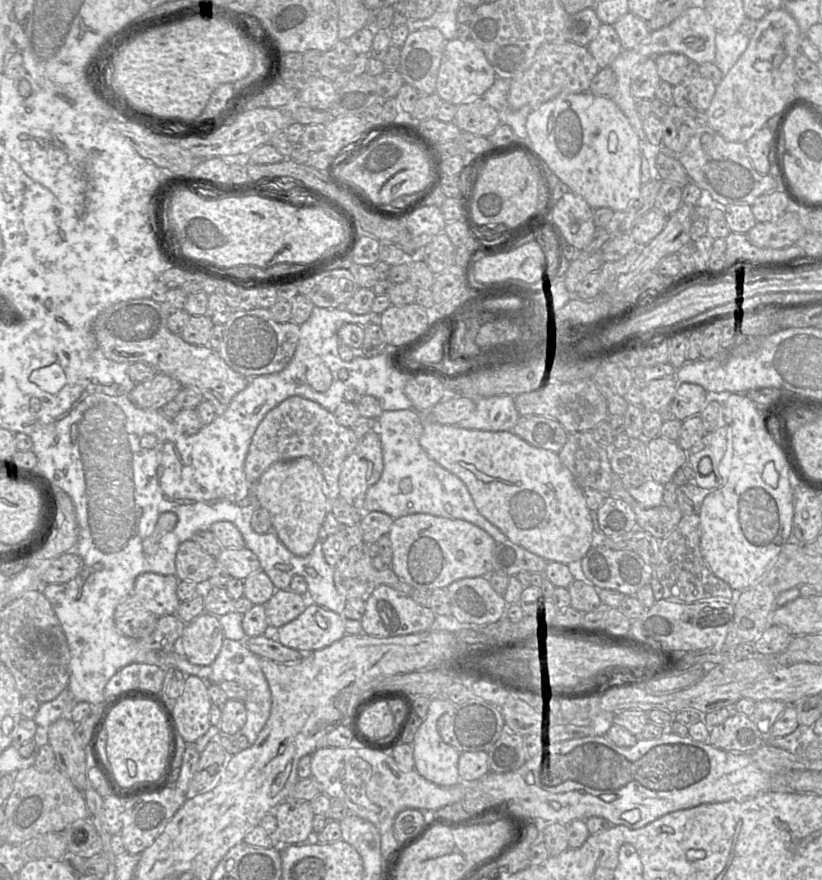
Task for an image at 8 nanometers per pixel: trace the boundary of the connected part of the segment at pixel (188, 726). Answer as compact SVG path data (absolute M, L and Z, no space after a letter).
M186 676L184 690L171 708L178 734L187 744L195 743L209 730L211 704L208 683L198 676Z

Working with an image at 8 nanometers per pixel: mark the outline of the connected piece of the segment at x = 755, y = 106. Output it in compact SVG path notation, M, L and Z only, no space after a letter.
M783 7L768 11L758 20L756 30L750 37L747 48L716 85L715 94L705 111L707 125L727 141L745 143L763 128L771 117L783 112L795 94L797 76L794 70L794 59L799 53L803 36L795 19Z

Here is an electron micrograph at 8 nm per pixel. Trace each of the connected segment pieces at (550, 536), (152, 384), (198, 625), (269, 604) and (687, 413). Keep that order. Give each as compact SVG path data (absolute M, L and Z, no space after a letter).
M424 417L419 443L436 463L466 485L479 513L512 543L547 562L569 564L580 561L595 544L590 509L583 489L562 464L558 453L530 445L513 431L483 431L443 425Z
M157 372L152 378L136 383L129 397L140 408L160 410L176 397L182 387L175 378Z
M203 612L187 623L178 641L178 649L194 665L210 665L218 656L224 634L218 617Z
M289 589L276 590L264 605L270 631L275 631L297 618L309 604L306 596L296 594Z
M679 383L675 396L671 402L671 408L677 420L699 415L705 407L706 390L698 384Z

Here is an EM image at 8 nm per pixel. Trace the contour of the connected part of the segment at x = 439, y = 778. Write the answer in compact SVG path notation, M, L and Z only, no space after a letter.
M430 699L429 707L422 724L415 733L412 748L414 769L427 781L438 786L454 786L460 781L458 773L458 759L460 752L445 743L438 730L437 721L446 712L451 710L454 703L442 699Z

